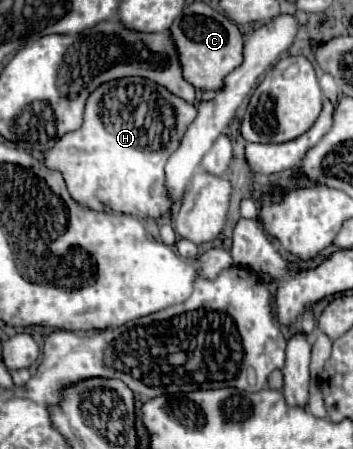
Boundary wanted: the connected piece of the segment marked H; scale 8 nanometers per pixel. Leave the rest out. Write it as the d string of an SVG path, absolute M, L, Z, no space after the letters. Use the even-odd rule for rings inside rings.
M125 77L103 83L95 89L85 107L85 121L79 131L63 135L53 149L45 153L45 165L63 173L69 193L75 201L89 209L111 209L115 213L129 213L135 217L163 217L173 209L173 199L167 195L165 185L165 163L169 155L179 147L189 123L195 119L197 109L193 103L175 97L161 85L141 77Z

